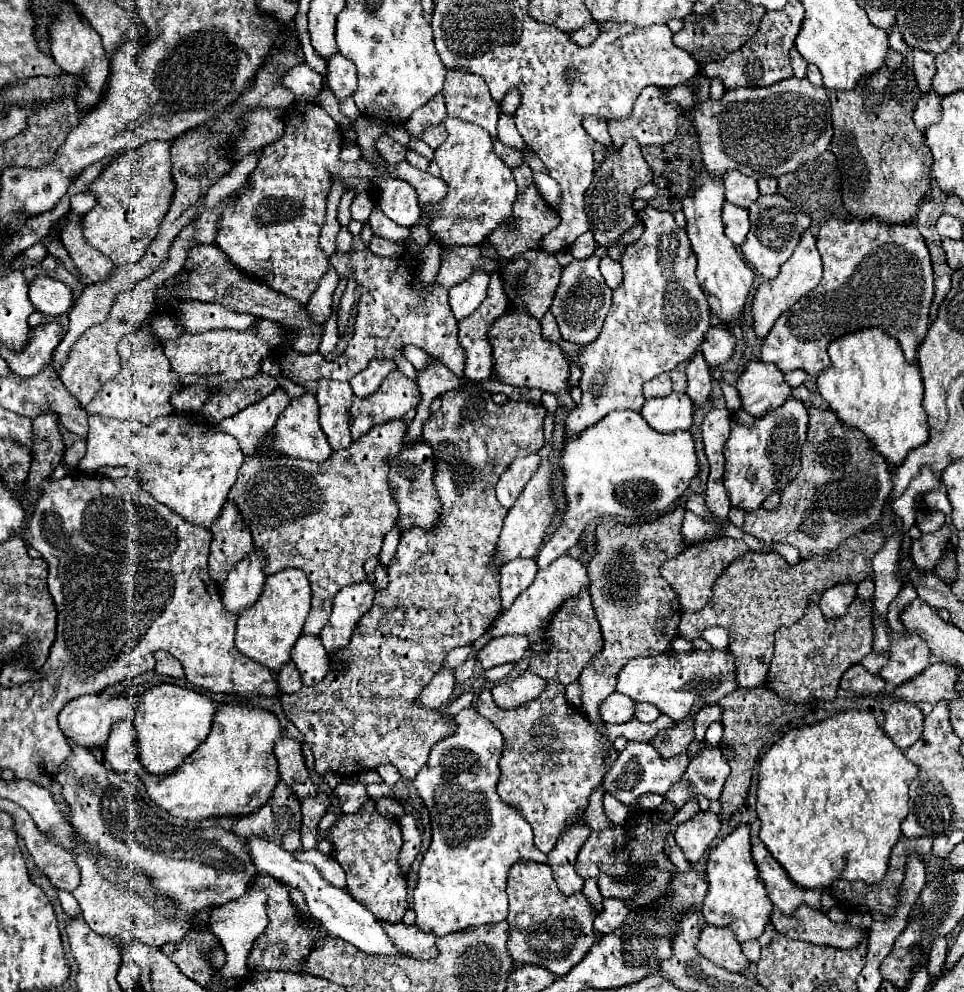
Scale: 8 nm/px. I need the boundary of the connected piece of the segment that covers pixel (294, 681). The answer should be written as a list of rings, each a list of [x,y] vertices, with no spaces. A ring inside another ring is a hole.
[[[288,662],[288,664],[282,666],[282,670],[278,672],[278,688],[284,694],[292,694],[292,692],[298,692],[302,688],[300,672],[296,672],[294,664]]]

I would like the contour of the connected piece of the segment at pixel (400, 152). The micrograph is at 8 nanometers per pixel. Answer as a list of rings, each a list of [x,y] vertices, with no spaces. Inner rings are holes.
[[[384,134],[384,136],[380,136],[380,138],[378,138],[376,148],[378,148],[378,152],[382,154],[382,158],[386,160],[388,176],[398,178],[398,174],[396,174],[396,166],[404,160],[404,156],[406,156],[406,146],[398,144],[398,142],[396,142],[396,140],[392,140],[388,134]]]

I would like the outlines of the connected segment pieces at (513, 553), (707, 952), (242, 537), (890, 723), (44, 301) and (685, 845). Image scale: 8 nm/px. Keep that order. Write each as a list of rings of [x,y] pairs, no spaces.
[[[542,460],[536,474],[530,478],[530,482],[522,490],[520,498],[516,500],[516,504],[508,510],[500,540],[498,540],[494,556],[492,556],[492,568],[500,568],[516,558],[538,556],[538,550],[544,542],[546,530],[548,530],[554,514],[556,514],[556,508],[554,508],[554,498],[552,498],[552,490],[550,490],[550,462]]]
[[[704,926],[696,948],[712,964],[716,964],[720,968],[726,968],[730,972],[742,974],[750,966],[748,958],[740,950],[740,944],[738,944],[736,936],[732,936],[732,932],[728,928]]]
[[[226,500],[220,518],[212,526],[212,544],[208,558],[208,570],[212,580],[222,584],[232,566],[248,556],[248,552],[252,550],[254,540],[244,520],[240,520],[240,510],[236,510],[232,500]]]
[[[894,702],[884,720],[884,732],[890,740],[900,748],[906,750],[916,744],[924,730],[924,714],[916,704],[908,702]]]
[[[50,276],[34,278],[28,288],[28,298],[32,300],[34,310],[52,318],[68,312],[74,302],[72,290],[64,282]]]
[[[698,812],[692,820],[686,820],[676,828],[676,844],[682,848],[690,864],[698,862],[706,848],[716,840],[720,820],[712,812]]]

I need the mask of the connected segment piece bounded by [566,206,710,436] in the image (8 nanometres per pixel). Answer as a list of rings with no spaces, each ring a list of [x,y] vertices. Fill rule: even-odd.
[[[650,206],[640,210],[638,216],[644,224],[644,234],[620,254],[618,262],[622,264],[624,278],[620,286],[612,290],[612,308],[604,320],[598,340],[584,346],[578,356],[568,356],[568,364],[582,370],[578,384],[582,390],[582,402],[566,418],[566,436],[580,434],[584,428],[596,424],[612,410],[640,410],[644,406],[644,382],[688,362],[700,350],[706,330],[710,328],[710,308],[694,274],[696,256],[690,248],[686,230],[674,222],[672,214],[658,212]]]

